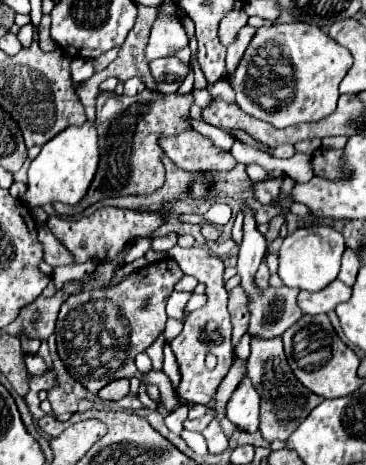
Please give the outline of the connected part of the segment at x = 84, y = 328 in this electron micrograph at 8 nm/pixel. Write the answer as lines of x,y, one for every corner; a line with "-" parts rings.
164,258
160,262
148,264
148,268
140,268
140,272
132,272
132,276
126,276
112,288
70,296
60,308
54,332
58,356
68,374
92,394
112,380
136,376
146,380
146,384
156,384
160,388
160,404
168,412
180,408
182,402
178,400
170,378
162,370
150,370
148,374
142,374
136,368
134,358
162,334
168,320
164,312
166,300
182,276
184,272
180,272
180,266
172,258

